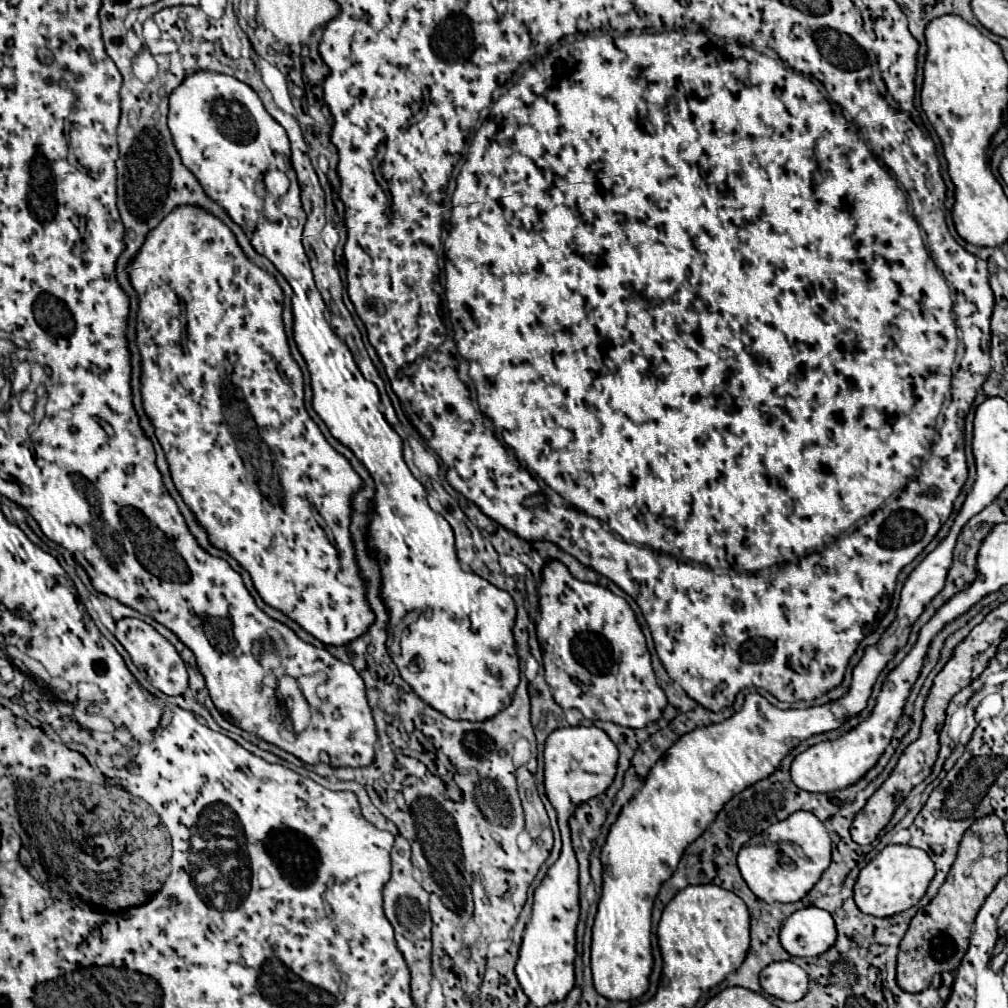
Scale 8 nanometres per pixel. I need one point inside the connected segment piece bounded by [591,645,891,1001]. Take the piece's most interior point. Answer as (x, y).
(683, 792)

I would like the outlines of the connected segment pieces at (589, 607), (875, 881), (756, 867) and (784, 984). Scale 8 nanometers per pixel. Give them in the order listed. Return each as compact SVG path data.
M549 559L541 571L539 583L541 621L537 623L537 639L543 647L545 681L553 689L553 697L565 709L579 709L587 719L611 721L623 727L645 727L661 717L667 697L657 685L651 657L645 645L645 635L635 619L633 609L623 597L613 595L597 583L585 583L571 575L571 571L557 559Z
M887 845L859 873L855 883L855 903L863 913L875 917L891 917L913 907L925 893L935 875L935 865L923 849L909 845Z
M797 811L787 821L797 823L799 849L793 843L771 843L769 837L763 835L763 841L749 841L737 855L737 865L745 883L759 899L767 903L789 903L803 899L831 861L831 839L825 825L813 813Z
M775 961L761 971L761 987L783 1001L803 999L807 983L807 973L793 961Z

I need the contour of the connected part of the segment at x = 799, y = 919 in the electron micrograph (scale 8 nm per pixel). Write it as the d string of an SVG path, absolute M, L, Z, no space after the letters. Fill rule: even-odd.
M805 907L789 915L781 925L781 945L789 955L813 957L835 943L837 931L831 915L819 907Z

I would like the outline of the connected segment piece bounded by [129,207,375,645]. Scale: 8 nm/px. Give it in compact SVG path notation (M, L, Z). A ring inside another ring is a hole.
M177 207L177 211L171 211L159 223L159 227L155 227L147 235L137 259L133 261L133 267L129 267L129 277L131 277L133 287L139 293L137 345L141 351L141 365L143 365L143 375L141 375L143 407L155 425L155 435L165 451L165 457L171 467L171 477L183 501L197 515L197 521L209 533L211 543L219 549L225 549L231 557L235 557L241 563L241 567L245 567L251 573L251 579L265 603L283 611L287 617L297 621L305 631L309 631L311 635L315 635L319 641L327 645L351 643L361 633L365 633L367 627L375 619L365 599L365 583L359 577L359 571L355 565L355 551L353 551L353 543L349 535L351 495L363 487L363 481L353 471L349 461L327 443L327 439L323 437L315 421L305 411L303 375L297 363L293 361L293 357L289 357L289 345L287 345L283 319L281 319L283 291L277 285L275 277L271 277L265 269L251 263L241 251L231 229L223 225L219 219L213 219L213 215L209 215L207 211L201 211L199 207ZM181 303L185 303L187 325L181 323ZM273 473L275 477L279 477L279 487L281 487L281 495L279 495L281 499L277 503L273 503Z

